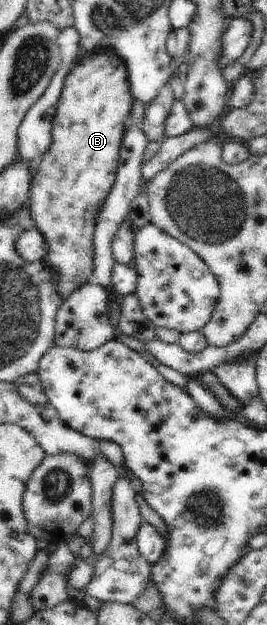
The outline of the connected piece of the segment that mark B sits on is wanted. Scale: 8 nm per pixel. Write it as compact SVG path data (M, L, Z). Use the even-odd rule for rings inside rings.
M98 50L82 56L64 80L53 120L52 144L37 163L30 187L30 214L38 230L44 234L50 252L45 265L58 270L58 294L66 300L72 292L89 282L94 270L93 238L97 218L118 174L118 156L126 132L134 98L130 94L126 64L112 50Z

